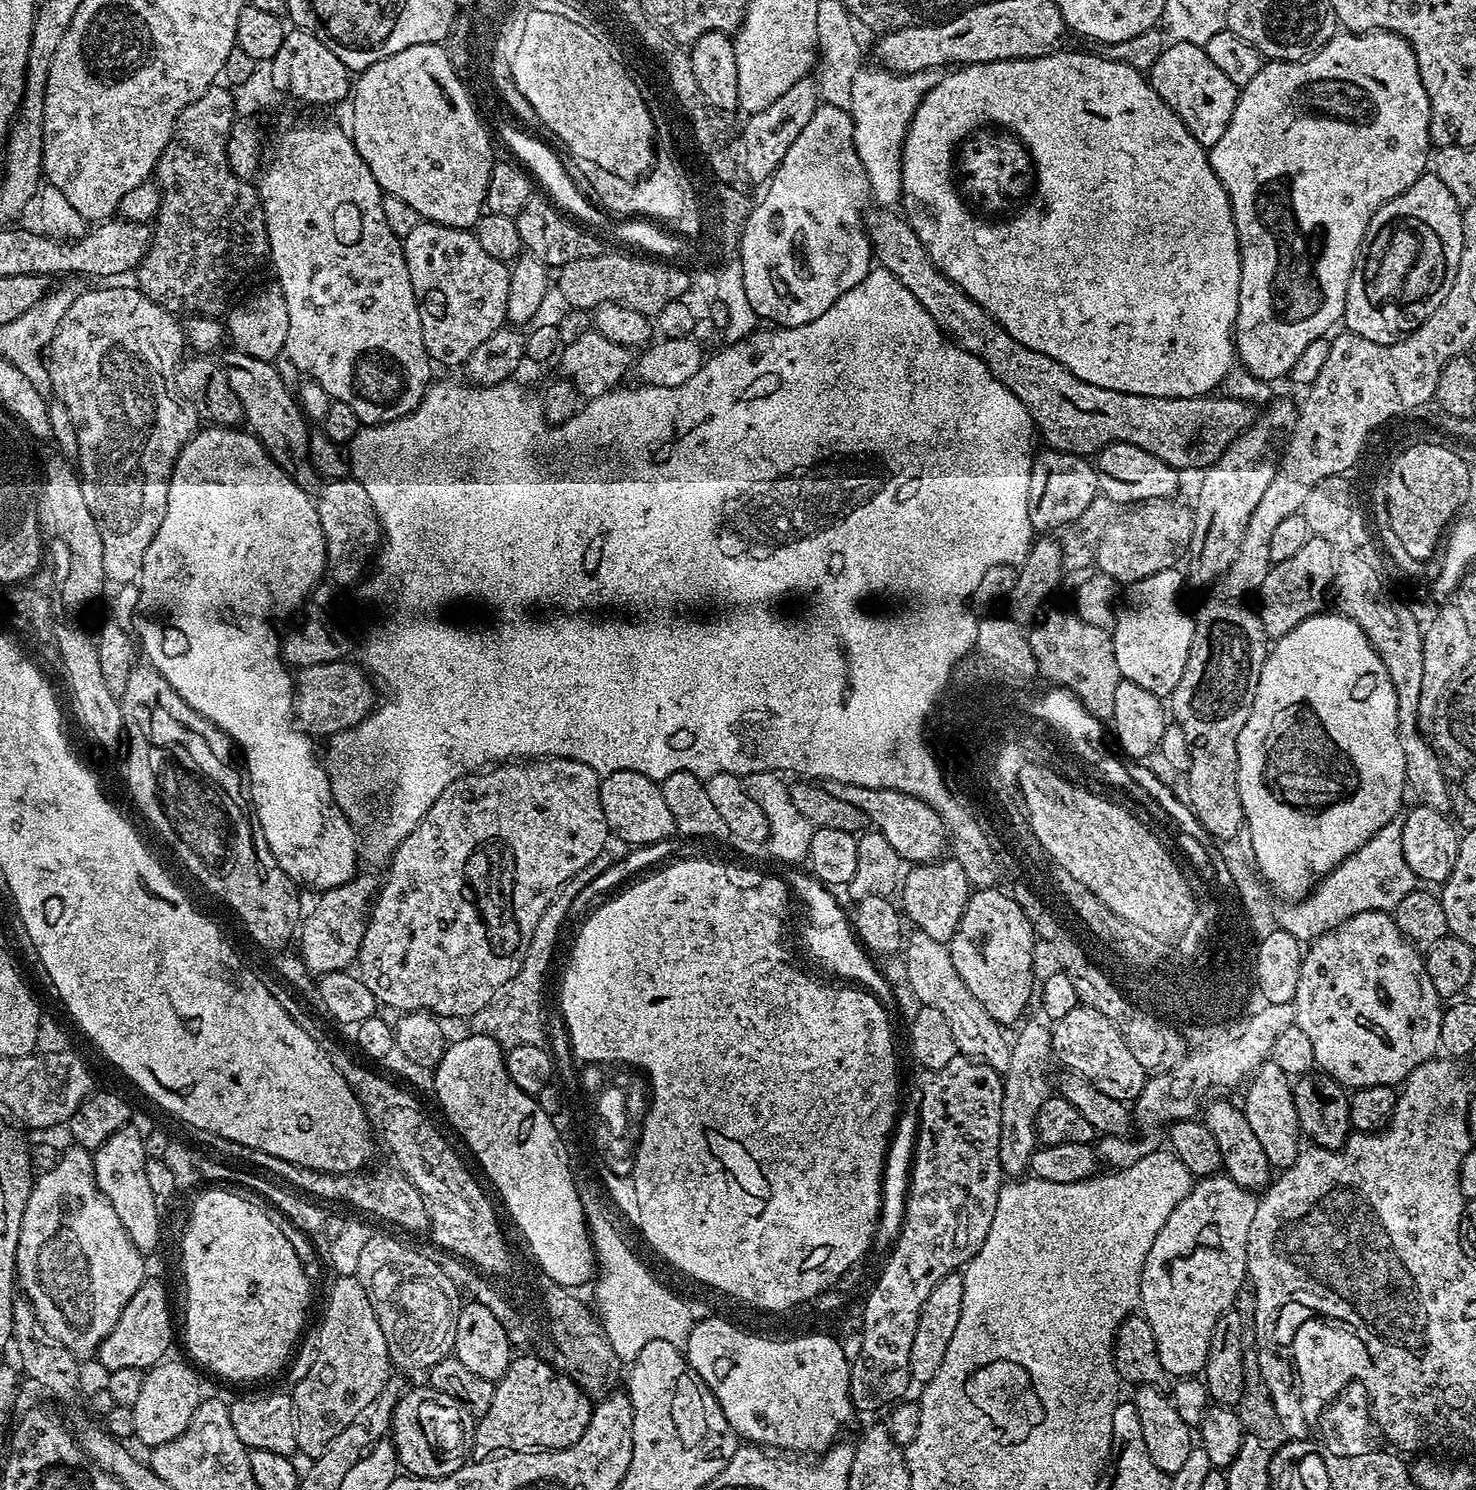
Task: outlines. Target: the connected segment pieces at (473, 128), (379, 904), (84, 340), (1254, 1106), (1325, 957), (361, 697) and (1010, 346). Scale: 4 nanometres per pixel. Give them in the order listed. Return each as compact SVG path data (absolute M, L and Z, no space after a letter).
M440 44L410 46L382 62L374 62L374 66L364 69L363 72L355 77L354 91L350 96L351 104L352 128L350 127L350 135L352 141L356 143L358 154L364 159L366 166L370 166L370 174L374 174L381 192L394 198L402 198L402 202L407 202L413 210L418 210L420 219L424 222L441 224L447 228L463 228L465 230L471 229L479 222L486 208L484 203L486 186L490 182L490 174L494 163L492 144L488 141L488 132L484 129L483 122L480 121L481 113L478 111L473 97L470 95L465 82L461 80L460 74L456 72L455 67L452 65L449 53Z
M550 756L547 758L532 758L527 762L501 762L487 770L471 772L469 776L458 778L438 794L434 806L426 810L426 814L406 834L406 838L396 847L387 865L388 877L382 880L374 897L374 903L368 913L366 934L362 938L360 955L358 957L358 977L366 984L376 999L377 1005L397 1008L397 1013L425 1012L436 1018L442 1016L472 1016L495 1001L502 986L518 974L522 966L522 958L526 958L526 950L530 946L530 938L534 938L534 926L538 926L538 918L546 911L546 906L563 888L566 881L574 878L582 866L590 866L594 858L598 858L598 850L606 843L608 823L606 814L602 814L600 801L601 773L590 770L577 760L567 760Z
M131 287L81 291L63 315L46 351L51 395L65 403L70 416L76 416L74 426L80 424L74 456L76 460L84 456L84 467L78 470L82 497L101 535L105 577L116 586L133 583L139 577L142 558L164 517L172 467L188 439L198 431L196 413L173 395L166 372L164 376L164 363L175 361L181 355L180 347L185 347L183 327L176 325L173 313L143 296L139 287Z
M1269 1058L1253 1073L1243 1089L1245 1092L1242 1107L1246 1114L1246 1122L1250 1122L1250 1130L1254 1130L1258 1142L1262 1142L1262 1150L1266 1150L1266 1158L1276 1170L1292 1167L1302 1151L1302 1133L1292 1101L1292 1086L1293 1081L1289 1076Z
M1363 912L1346 922L1339 924L1333 932L1322 934L1307 945L1300 961L1300 977L1296 991L1295 1024L1306 1033L1306 1038L1314 1045L1316 1068L1325 1076L1333 1076L1345 1089L1355 1090L1379 1084L1403 1085L1405 1078L1422 1062L1433 1059L1440 1048L1440 1017L1442 1001L1438 990L1434 990L1434 982L1430 982L1430 974L1426 974L1424 956L1417 951L1415 945L1408 940L1396 925L1393 917L1386 912Z
M343 659L301 668L295 673L297 676L292 682L293 717L305 735L331 738L360 724L375 707L375 685L370 684L369 675L358 664L351 662Z
M879 206L873 207L867 213L866 227L868 240L872 244L872 251L879 267L890 270L890 274L894 274L894 278L898 278L898 282L902 282L902 286L906 286L906 290L910 290L910 294L914 294L914 298L918 298L918 302L926 306L926 314L930 314L930 318L938 322L941 332L953 344L977 356L992 373L993 380L997 380L1004 389L1016 396L1027 419L1032 421L1039 439L1041 436L1049 449L1092 458L1108 444L1129 444L1138 446L1138 450L1146 450L1146 454L1154 454L1154 458L1162 458L1162 462L1166 462L1171 468L1203 470L1215 464L1221 454L1247 428L1252 427L1254 411L1252 412L1251 406L1244 400L1231 400L1228 396L1216 396L1220 394L1191 396L1190 398L1154 398L1142 394L1106 390L1102 386L1090 386L1082 382L1077 376L1072 376L1070 370L1066 370L1063 364L1022 346L985 308L978 306L974 298L970 298L957 284L950 282L950 278L946 278L946 274L942 274L942 270L934 266L926 246L918 238L918 234L914 234L907 219L899 211Z

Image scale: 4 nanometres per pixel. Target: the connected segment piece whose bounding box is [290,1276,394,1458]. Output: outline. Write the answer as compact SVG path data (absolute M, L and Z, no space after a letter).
M336 1276L333 1281L332 1289L328 1292L328 1301L324 1304L324 1317L320 1320L320 1337L316 1340L317 1356L313 1358L312 1365L308 1368L308 1373L297 1382L296 1389L291 1389L290 1392L292 1397L292 1410L296 1414L296 1447L301 1453L309 1452L309 1457L312 1458L318 1457L322 1454L322 1450L330 1442L330 1438L334 1438L334 1434L342 1434L342 1430L346 1430L346 1426L350 1426L350 1422L354 1422L354 1418L363 1416L367 1408L376 1401L378 1394L382 1394L382 1390L386 1386L386 1382L390 1379L390 1373L394 1368L387 1354L383 1327L375 1316L374 1306L371 1304L366 1289L364 1289L359 1283L356 1276Z

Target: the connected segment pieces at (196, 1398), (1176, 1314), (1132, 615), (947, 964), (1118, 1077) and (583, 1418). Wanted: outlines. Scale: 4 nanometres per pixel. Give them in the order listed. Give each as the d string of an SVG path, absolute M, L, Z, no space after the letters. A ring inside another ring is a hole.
M165 1358L145 1371L142 1390L131 1409L134 1414L135 1439L148 1444L149 1449L170 1442L185 1432L202 1399L200 1380L196 1377L197 1369L191 1363L183 1364L180 1360L172 1359Z
M1227 1174L1205 1176L1199 1182L1193 1183L1192 1191L1182 1200L1170 1214L1166 1226L1158 1230L1158 1238L1154 1238L1154 1246L1150 1246L1150 1254L1146 1254L1146 1262L1140 1279L1140 1306L1139 1311L1150 1322L1150 1330L1154 1330L1154 1342L1158 1342L1158 1358L1162 1358L1165 1373L1172 1378L1183 1378L1203 1373L1206 1358L1210 1354L1210 1338L1214 1334L1214 1326L1223 1312L1229 1311L1240 1292L1240 1287L1246 1284L1248 1276L1248 1235L1258 1211L1258 1200L1253 1193L1247 1192L1238 1182L1234 1182Z
M1179 567L1167 568L1138 581L1133 591L1137 592L1133 594L1128 609L1117 615L1116 626L1110 632L1112 653L1121 677L1161 698L1167 697L1178 686L1178 678L1182 678L1190 654L1194 620L1184 613L1176 597L1176 591L1185 584L1185 573Z
M912 930L909 936L907 933L903 956L904 972L908 975L908 984L913 994L920 999L919 1003L923 1007L939 1010L948 1019L957 1053L967 1056L969 1060L979 1060L998 1073L1007 1072L1012 1057L1012 1040L1004 1033L1007 1032L1005 1025L986 1014L986 1006L982 1006L982 1002L970 994L970 986L962 982L962 974L954 970L951 947L930 938L930 934Z
M1083 1006L1070 1010L1065 1017L1055 1021L1052 1045L1059 1063L1061 1060L1068 1072L1084 1076L1091 1084L1098 1086L1102 1094L1110 1094L1110 1098L1125 1102L1132 1102L1142 1094L1146 1071L1134 1058L1117 1021L1106 1018L1106 1014Z
M536 1354L531 1356L517 1355L513 1359L512 1365L506 1370L506 1374L498 1381L495 1381L496 1389L494 1390L494 1402L490 1402L490 1410L486 1410L484 1416L479 1417L475 1421L476 1433L472 1439L472 1451L470 1453L473 1461L487 1460L497 1454L507 1454L509 1452L527 1452L529 1450L559 1450L562 1448L569 1448L574 1442L578 1442L578 1438L582 1438L582 1434L586 1430L586 1426L592 1417L592 1409L594 1407L593 1401L589 1399L586 1393L576 1385L575 1381L570 1377L565 1376L563 1372L556 1371L555 1368L546 1361L541 1360Z

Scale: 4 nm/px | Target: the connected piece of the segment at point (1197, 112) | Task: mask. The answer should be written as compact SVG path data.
M1177 40L1169 43L1164 53L1154 62L1150 73L1152 89L1174 110L1177 118L1190 130L1192 137L1203 148L1210 150L1226 134L1226 126L1230 126L1230 118L1234 114L1234 106L1238 89L1214 62L1210 62L1199 44Z

